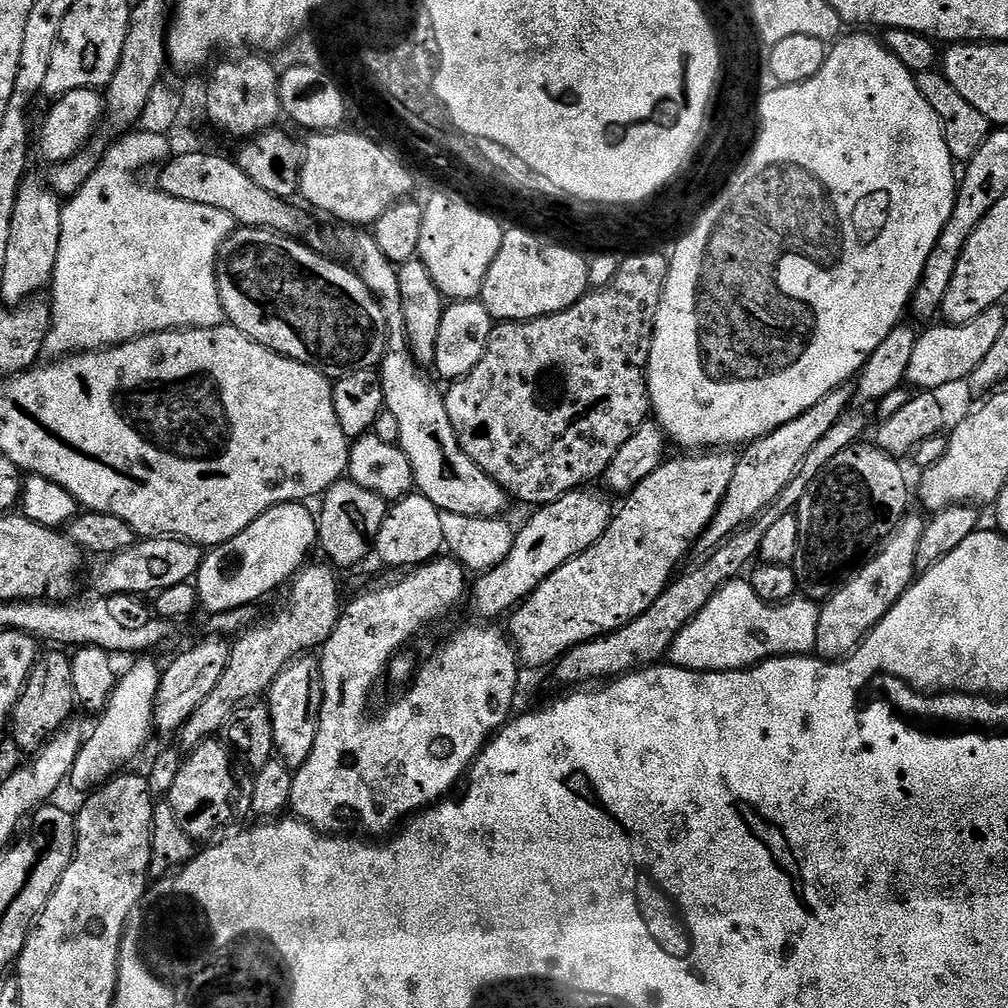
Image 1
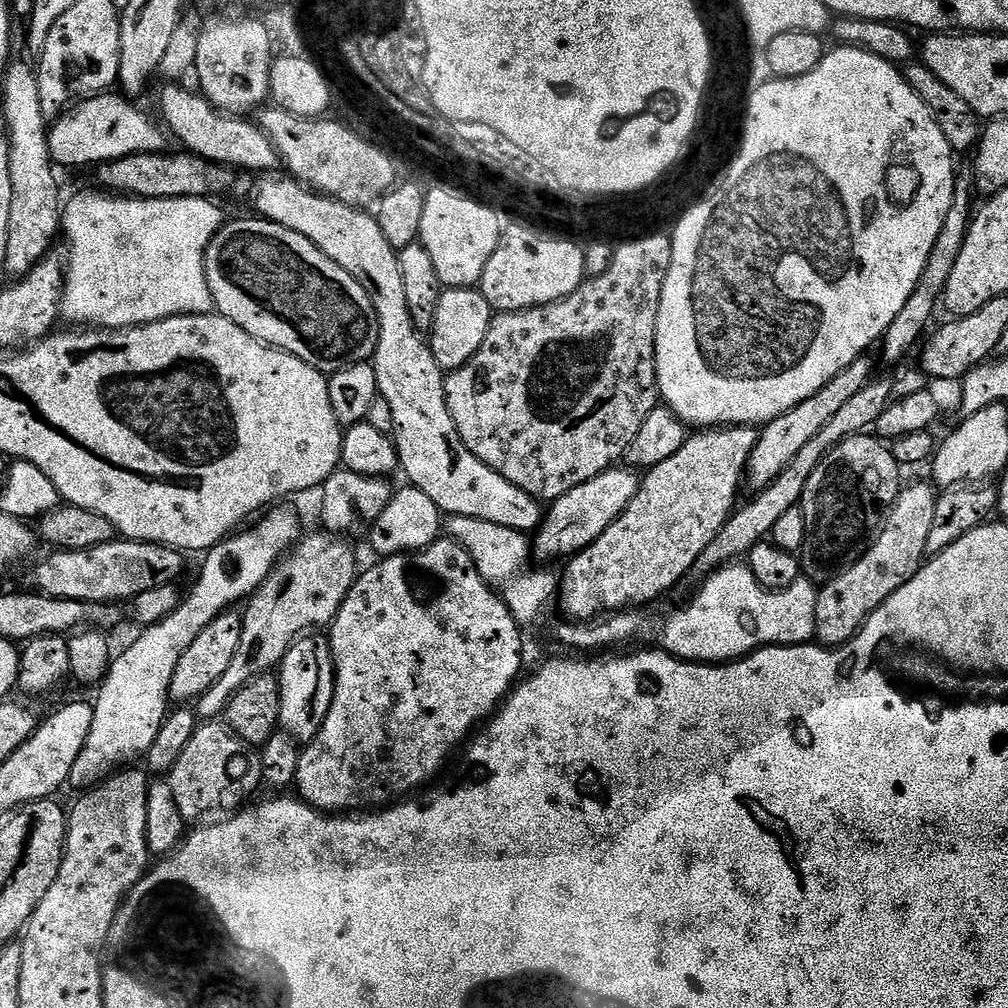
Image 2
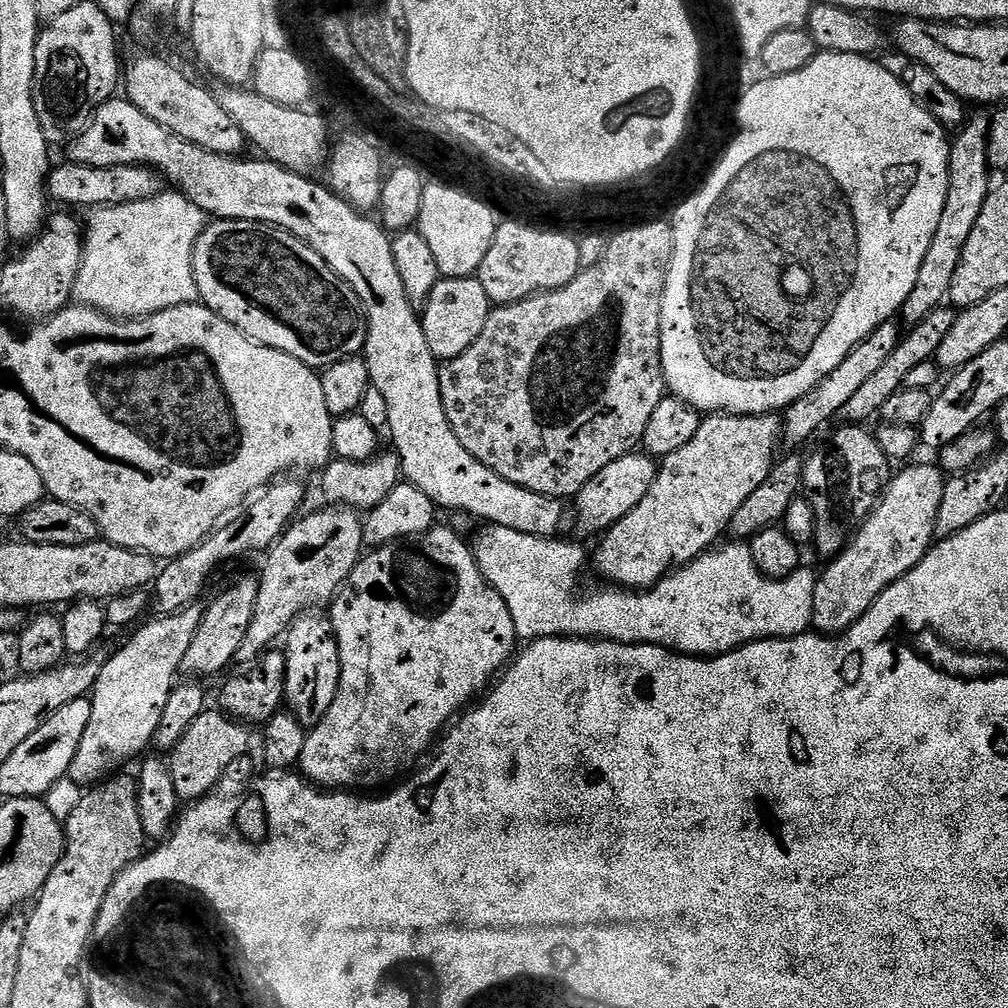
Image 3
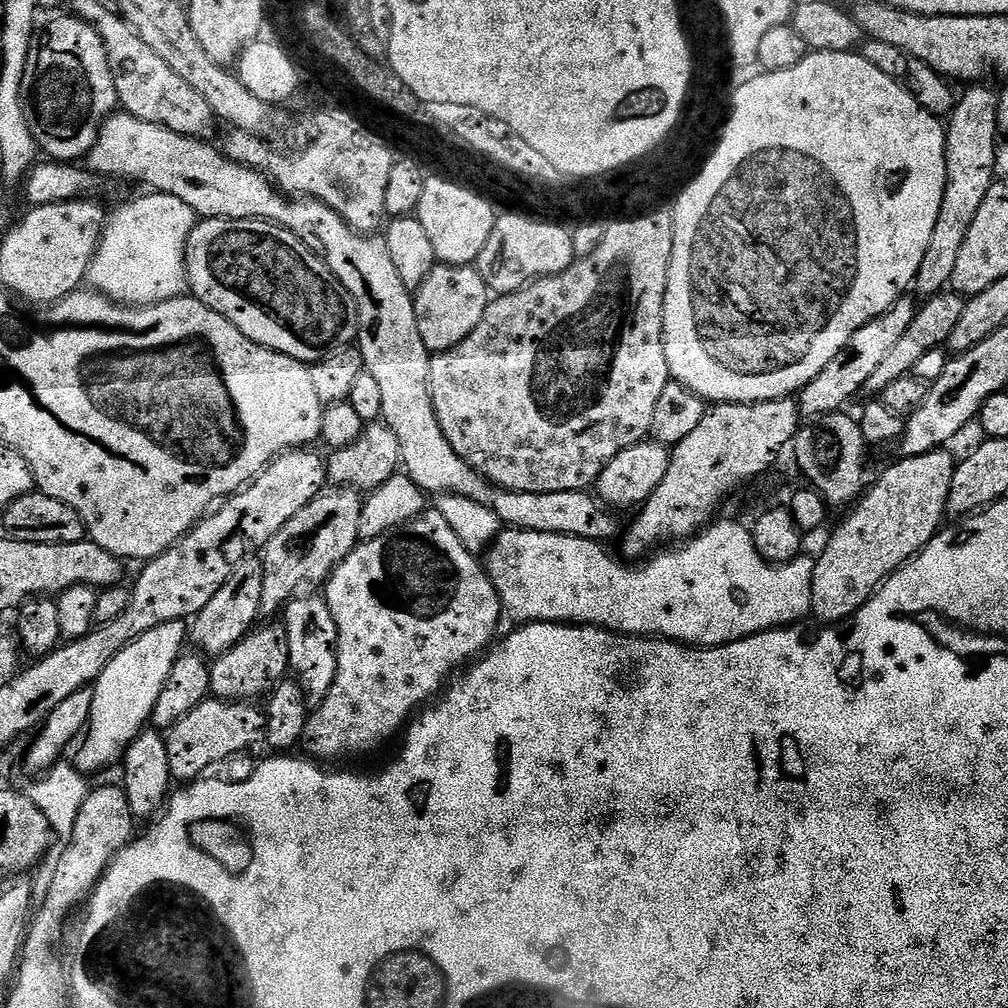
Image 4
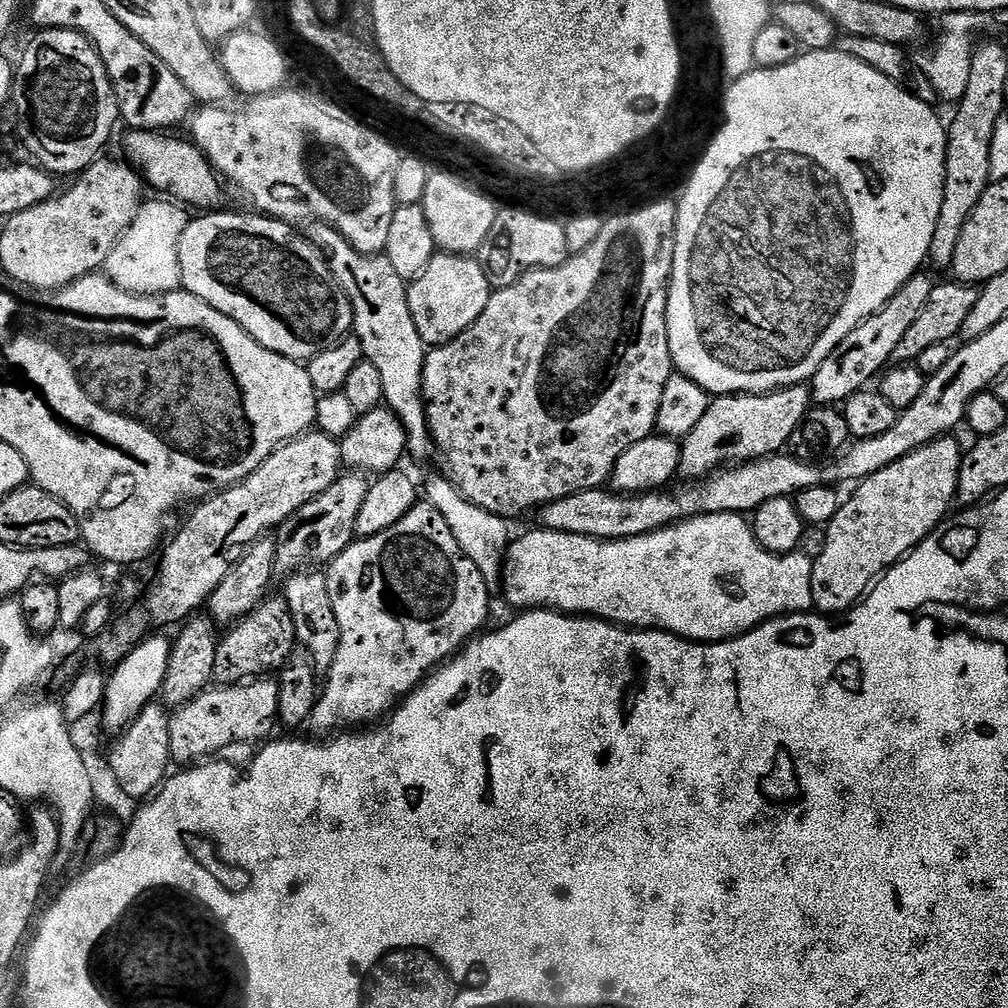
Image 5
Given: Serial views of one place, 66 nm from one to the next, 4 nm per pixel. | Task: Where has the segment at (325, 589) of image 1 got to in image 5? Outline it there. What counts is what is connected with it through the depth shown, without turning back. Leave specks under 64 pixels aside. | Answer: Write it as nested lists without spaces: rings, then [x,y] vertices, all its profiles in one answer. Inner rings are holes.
[[[349,471],[339,476],[326,494],[318,494],[318,498],[306,502],[302,510],[286,518],[274,536],[277,573],[291,574],[313,566],[324,566],[342,554],[342,550],[346,550],[356,536],[358,510],[362,510],[362,502],[366,502],[369,483],[367,475]]]

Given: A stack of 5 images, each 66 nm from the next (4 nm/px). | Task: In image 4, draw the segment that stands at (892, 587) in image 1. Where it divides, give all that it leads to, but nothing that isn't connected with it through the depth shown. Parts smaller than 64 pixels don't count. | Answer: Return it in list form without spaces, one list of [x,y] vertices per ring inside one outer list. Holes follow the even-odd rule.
[[[941,450],[939,452],[931,452],[930,454],[922,454],[921,456],[906,456],[897,459],[897,464],[892,464],[880,477],[875,477],[874,483],[869,487],[868,491],[860,497],[858,503],[847,513],[848,517],[841,522],[836,528],[836,533],[828,540],[828,545],[824,548],[824,553],[821,556],[815,557],[816,565],[814,566],[814,578],[812,579],[812,610],[811,615],[817,616],[819,623],[824,626],[831,626],[834,624],[842,624],[845,620],[855,614],[862,606],[866,606],[866,602],[871,598],[875,592],[883,586],[899,569],[904,567],[909,560],[913,560],[923,548],[932,541],[937,532],[941,531],[942,525],[946,520],[946,513],[948,510],[948,499],[950,498],[950,482],[954,478],[954,470],[956,469],[958,460],[957,457],[952,457],[948,450]]]

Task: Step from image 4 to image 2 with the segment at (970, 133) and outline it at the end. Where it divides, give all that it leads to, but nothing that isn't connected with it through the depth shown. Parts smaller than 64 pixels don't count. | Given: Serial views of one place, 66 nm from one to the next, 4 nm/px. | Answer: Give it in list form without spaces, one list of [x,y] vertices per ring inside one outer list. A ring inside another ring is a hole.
[[[968,174],[957,175],[954,202],[950,206],[950,214],[946,214],[946,222],[942,222],[942,234],[938,234],[938,242],[934,242],[934,250],[930,250],[930,258],[926,258],[926,270],[922,270],[922,278],[918,278],[918,286],[914,286],[914,294],[910,294],[906,306],[902,306],[902,310],[894,318],[894,322],[890,322],[890,330],[886,330],[884,339],[879,345],[886,363],[902,363],[911,354],[912,347],[916,343],[917,347],[925,339],[926,333],[929,331],[928,323],[931,322],[936,308],[938,312],[941,307],[946,282],[954,270],[954,262],[958,262],[958,254],[962,254],[962,242],[966,242],[968,225],[971,224],[974,215],[972,196],[974,197],[973,177]]]

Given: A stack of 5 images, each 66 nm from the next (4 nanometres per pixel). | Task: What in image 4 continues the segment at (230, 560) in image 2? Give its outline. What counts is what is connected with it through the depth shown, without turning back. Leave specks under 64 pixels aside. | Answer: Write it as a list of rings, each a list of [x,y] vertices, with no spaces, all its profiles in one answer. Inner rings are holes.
[[[185,621],[166,622],[154,630],[146,630],[146,634],[142,634],[142,638],[127,644],[116,655],[114,662],[110,662],[110,666],[106,666],[106,670],[102,670],[102,674],[96,679],[92,688],[92,713],[86,729],[88,741],[81,746],[80,753],[74,760],[74,767],[77,771],[83,774],[91,774],[90,772],[99,774],[123,761],[124,755],[128,753],[128,748],[140,737],[140,733],[145,731],[146,725],[151,721],[152,713],[156,711],[160,701],[162,690],[166,686],[178,658],[185,651],[184,640],[186,644]]]

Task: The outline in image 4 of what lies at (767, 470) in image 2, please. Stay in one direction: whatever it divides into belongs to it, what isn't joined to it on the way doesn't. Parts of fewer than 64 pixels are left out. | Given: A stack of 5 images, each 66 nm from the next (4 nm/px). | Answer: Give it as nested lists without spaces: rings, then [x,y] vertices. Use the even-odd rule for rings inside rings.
[[[911,299],[898,301],[886,314],[866,322],[866,326],[855,332],[850,342],[846,342],[846,346],[842,346],[842,350],[834,354],[833,360],[826,365],[826,370],[822,370],[818,378],[814,378],[805,388],[800,389],[798,403],[800,415],[805,421],[815,422],[821,416],[847,409],[849,407],[847,404],[856,395],[864,392],[866,382],[874,375],[875,368],[893,352],[894,345],[906,335],[910,322],[914,322],[918,304],[915,299],[912,299],[913,301]]]

